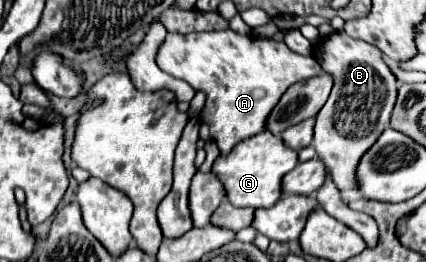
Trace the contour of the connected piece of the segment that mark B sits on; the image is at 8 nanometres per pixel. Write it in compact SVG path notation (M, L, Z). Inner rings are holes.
M334 32L320 38L320 42L314 46L314 58L322 70L332 76L334 86L330 98L316 114L312 146L316 148L316 154L324 162L326 170L332 174L336 186L340 190L350 190L356 188L354 170L360 154L364 154L364 150L376 142L390 120L398 96L396 76L390 72L384 62L384 54L376 46L350 38L346 32Z

